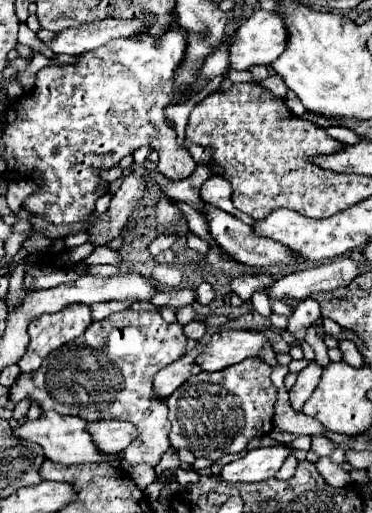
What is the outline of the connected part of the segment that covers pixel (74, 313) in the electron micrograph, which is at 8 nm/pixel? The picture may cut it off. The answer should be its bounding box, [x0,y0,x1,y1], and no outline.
[19,305,91,373]

